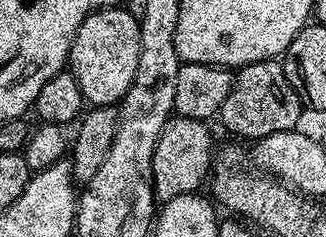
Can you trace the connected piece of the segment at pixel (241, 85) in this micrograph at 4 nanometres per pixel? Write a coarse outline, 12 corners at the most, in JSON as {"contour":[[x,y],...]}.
{"contour":[[279,59],[233,75],[218,121],[255,142],[299,125]]}

